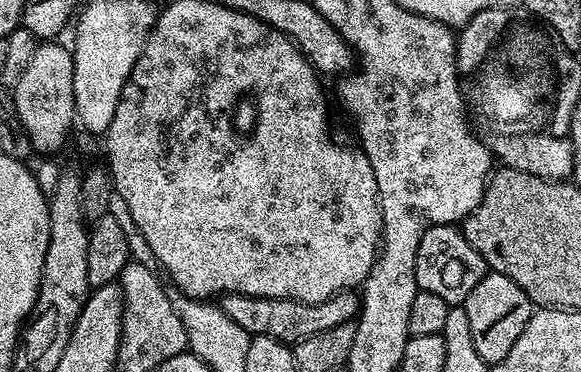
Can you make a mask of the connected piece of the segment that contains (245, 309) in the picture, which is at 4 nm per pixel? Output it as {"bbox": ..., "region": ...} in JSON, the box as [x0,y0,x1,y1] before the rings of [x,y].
{"bbox":[220,291,360,345],"region":[[[353,291],[338,292],[319,304],[305,304],[284,298],[264,298],[227,292],[221,297],[220,309],[237,325],[250,332],[252,337],[271,336],[282,343],[295,345],[300,340],[308,339],[312,334],[320,334],[324,330],[332,330],[332,326],[349,324],[360,311],[360,300]]]}

